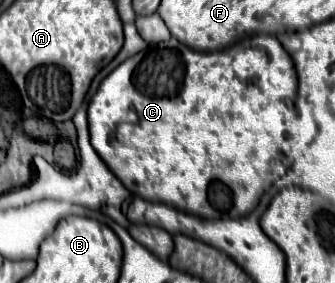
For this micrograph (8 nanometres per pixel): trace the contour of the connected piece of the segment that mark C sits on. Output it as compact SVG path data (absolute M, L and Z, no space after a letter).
M261 34L251 36L247 40L241 40L233 44L227 50L221 52L197 52L187 48L185 44L171 38L169 42L149 46L147 50L135 54L133 58L119 64L99 86L97 94L93 96L89 104L89 134L91 134L91 146L99 154L99 158L109 166L109 170L123 182L123 186L151 202L163 202L167 206L173 206L175 210L199 216L199 218L239 218L251 212L257 204L263 192L271 186L271 152L279 152L279 142L285 138L285 130L297 122L295 112L295 96L297 96L297 74L293 70L293 60L289 54L285 54L285 48L279 44L275 36Z

